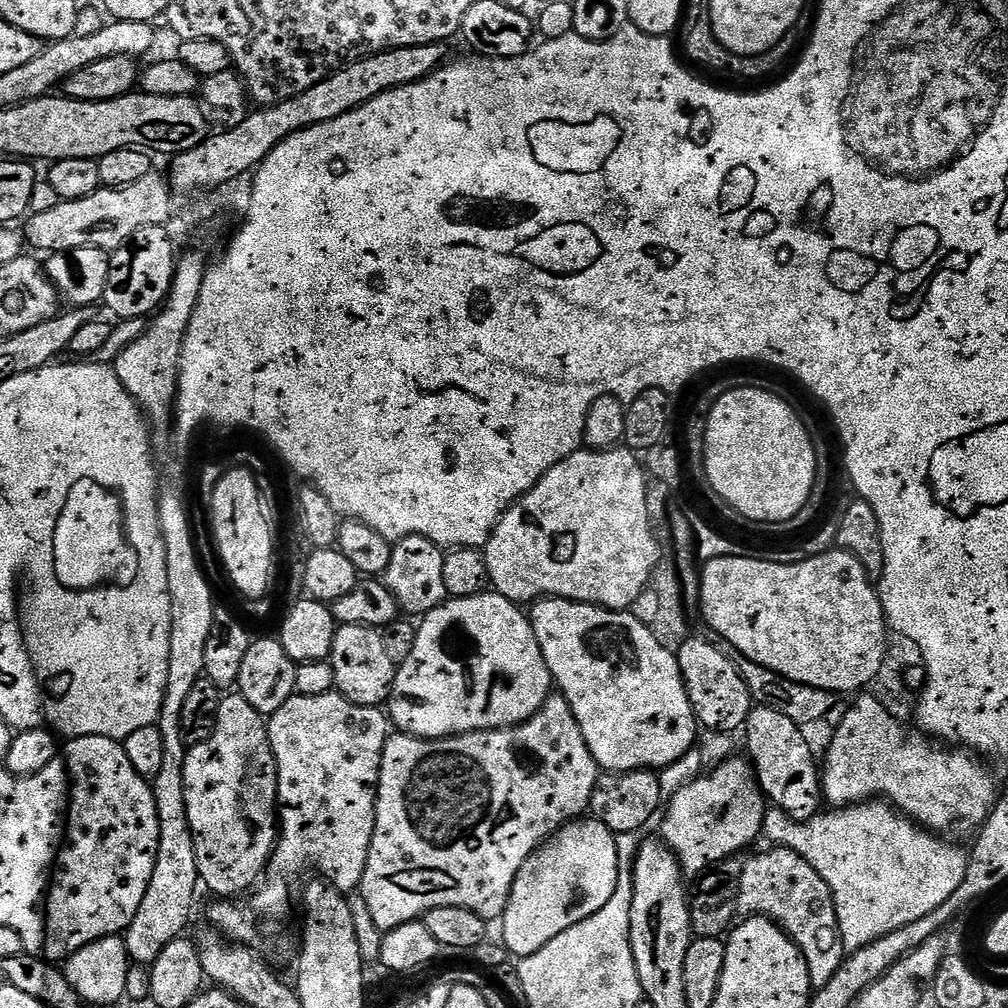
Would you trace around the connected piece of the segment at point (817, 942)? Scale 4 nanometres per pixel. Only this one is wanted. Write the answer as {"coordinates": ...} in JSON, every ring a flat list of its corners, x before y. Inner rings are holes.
{"coordinates":[[772,846,769,849,769,852,760,852,757,856,747,857,744,860,740,889,736,895,737,913,744,918,757,914,771,916,780,925,781,930,796,943,798,950,802,950,813,989,821,988,826,986,826,982,836,973,838,966,842,966,846,955,838,926,838,910,834,906,834,894,830,886,822,882,818,870,814,870,814,866,806,862,806,858,783,846]]}

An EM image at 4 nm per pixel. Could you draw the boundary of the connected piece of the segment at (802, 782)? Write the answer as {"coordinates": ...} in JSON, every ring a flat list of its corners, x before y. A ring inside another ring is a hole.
{"coordinates":[[756,706,752,709,747,732,746,756,765,797,796,821,806,823,819,815,824,804,822,768,818,756,812,753,811,742,804,737,805,729,776,708]]}

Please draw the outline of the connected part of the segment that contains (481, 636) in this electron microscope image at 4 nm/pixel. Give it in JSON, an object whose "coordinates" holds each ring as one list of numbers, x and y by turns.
{"coordinates":[[494,590,479,592,476,596,457,596,449,598,433,610,424,613,416,629,414,651,406,662,402,662,396,669,392,693,388,696,386,715,393,725,396,724,401,733,417,736,423,740,444,740,447,736,461,736,464,732,485,732,491,728,513,728,530,719,548,701,553,691,552,675,546,666,546,658,542,658,542,646,538,646,538,638,534,638,532,621,529,613,513,600,507,600]]}

